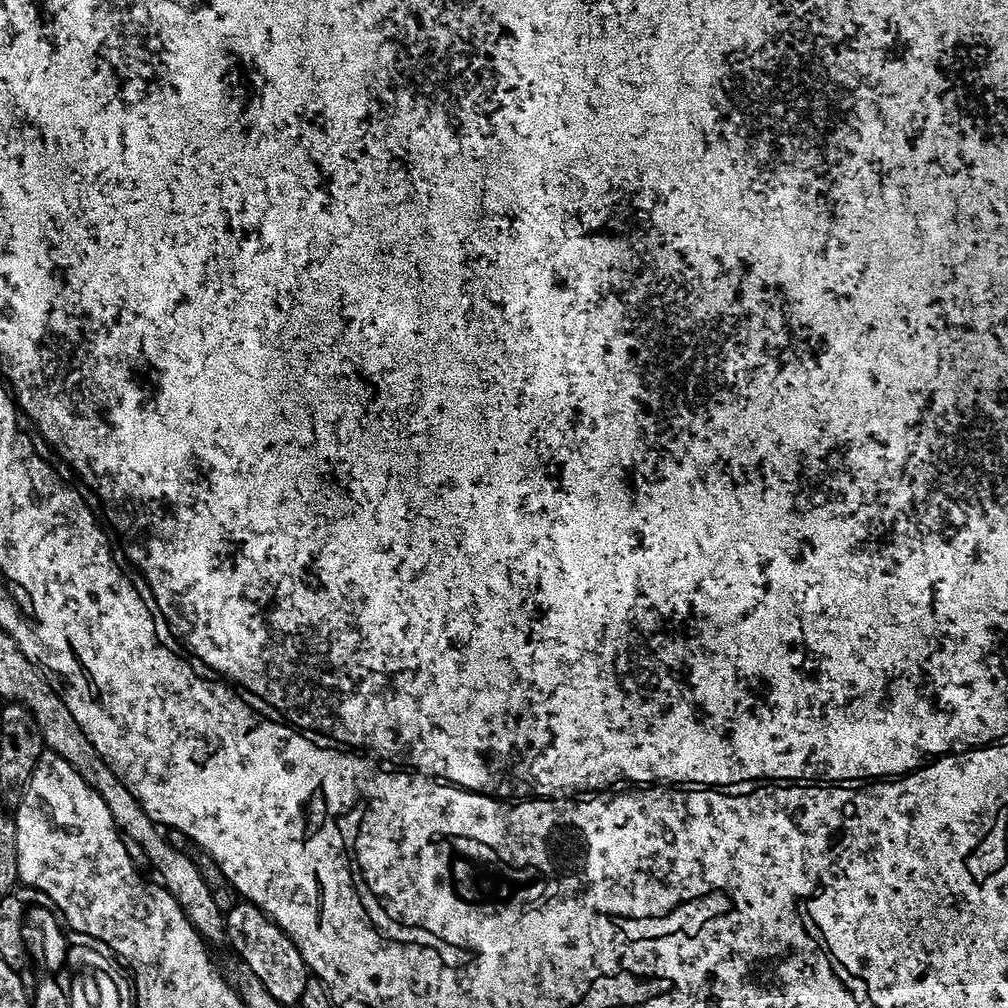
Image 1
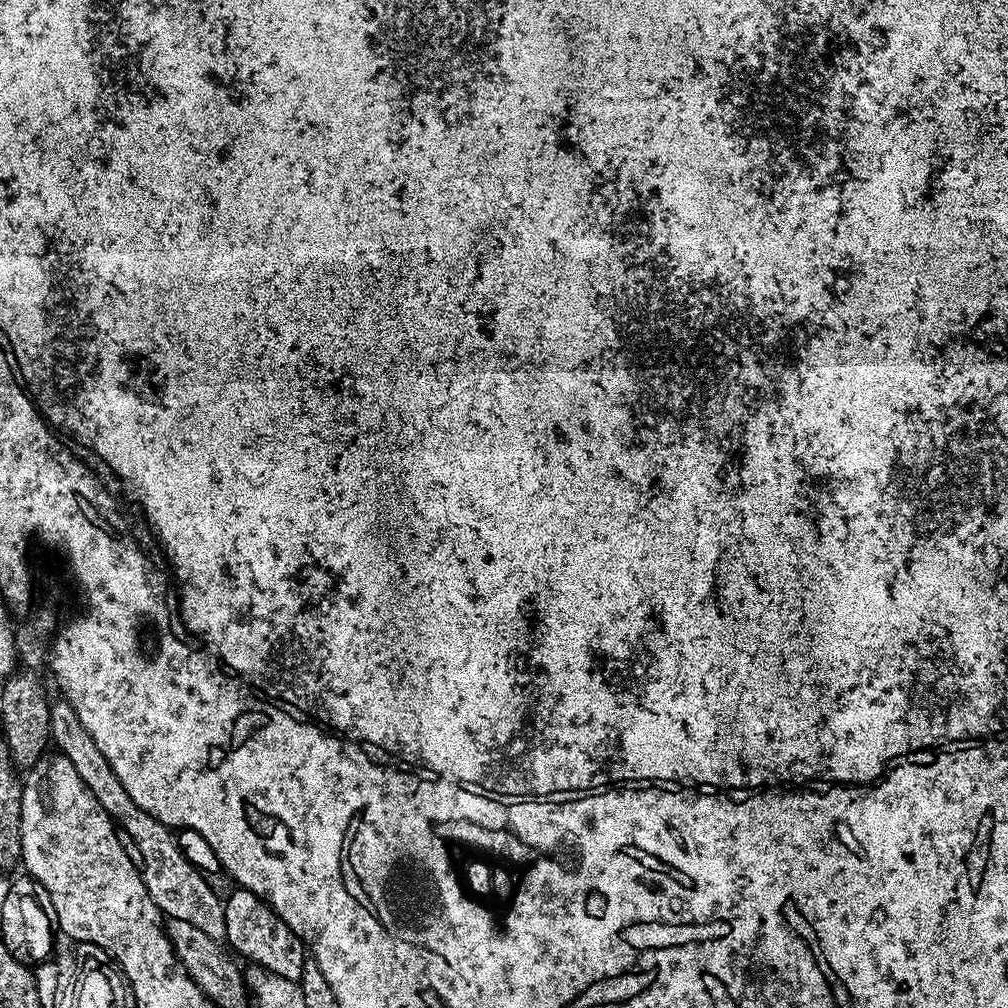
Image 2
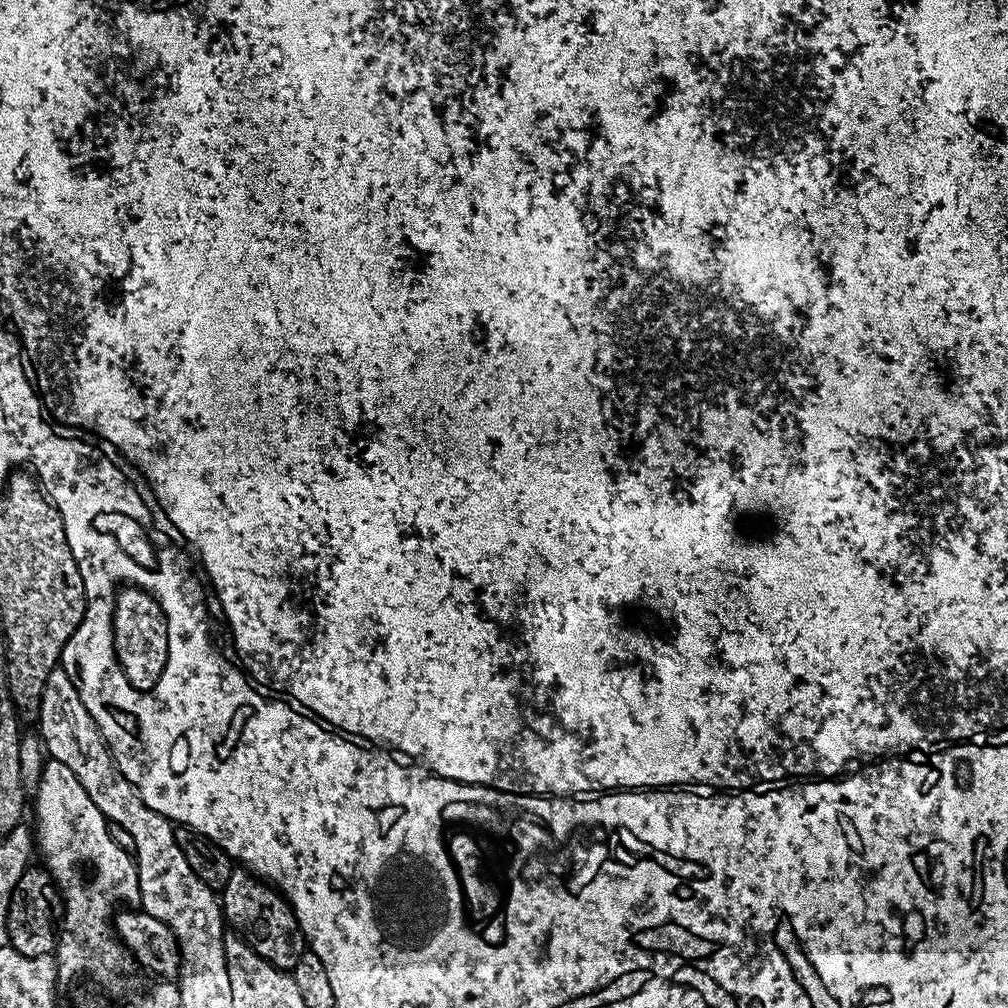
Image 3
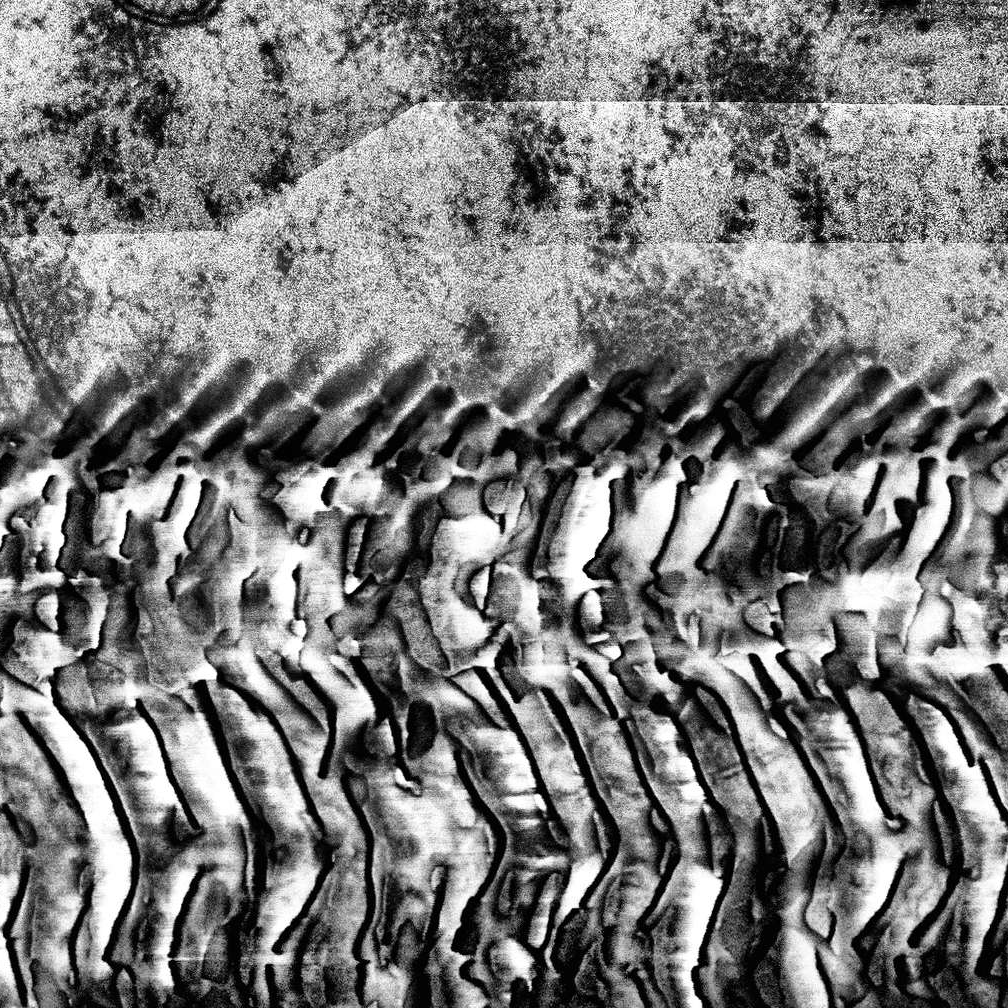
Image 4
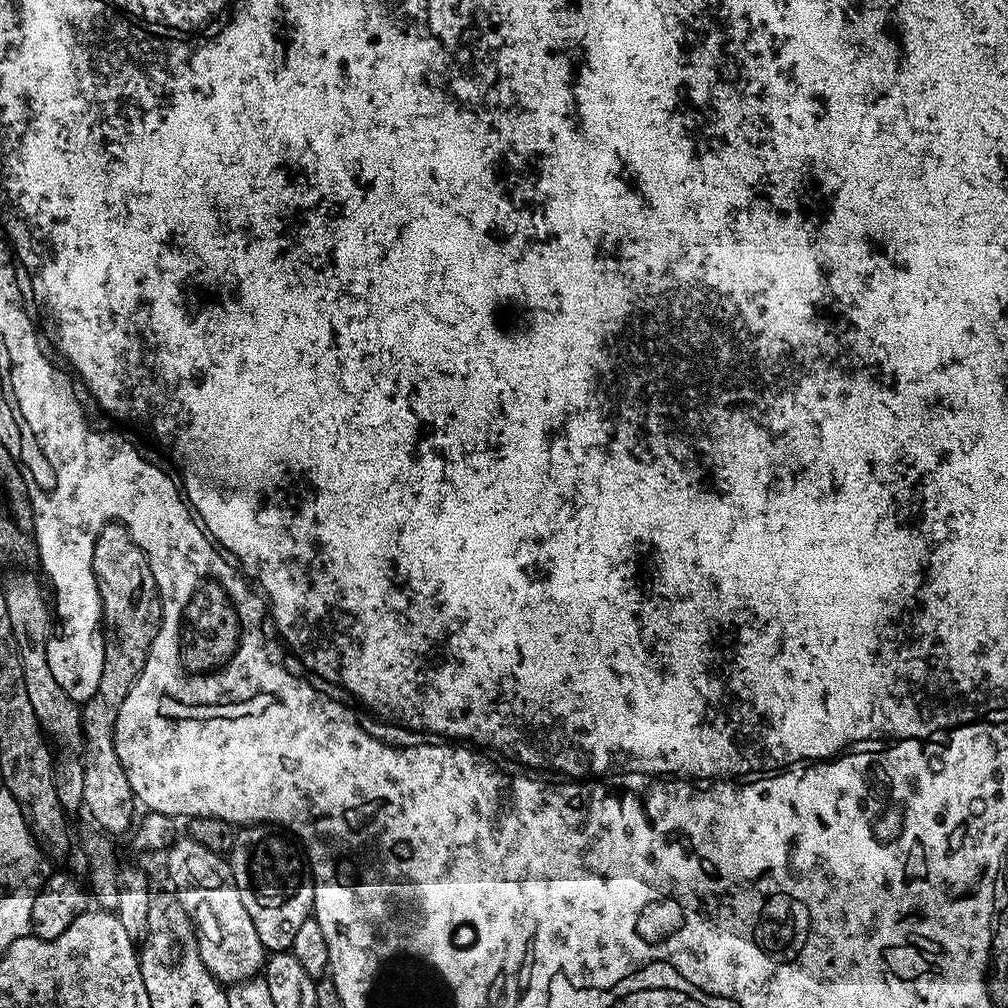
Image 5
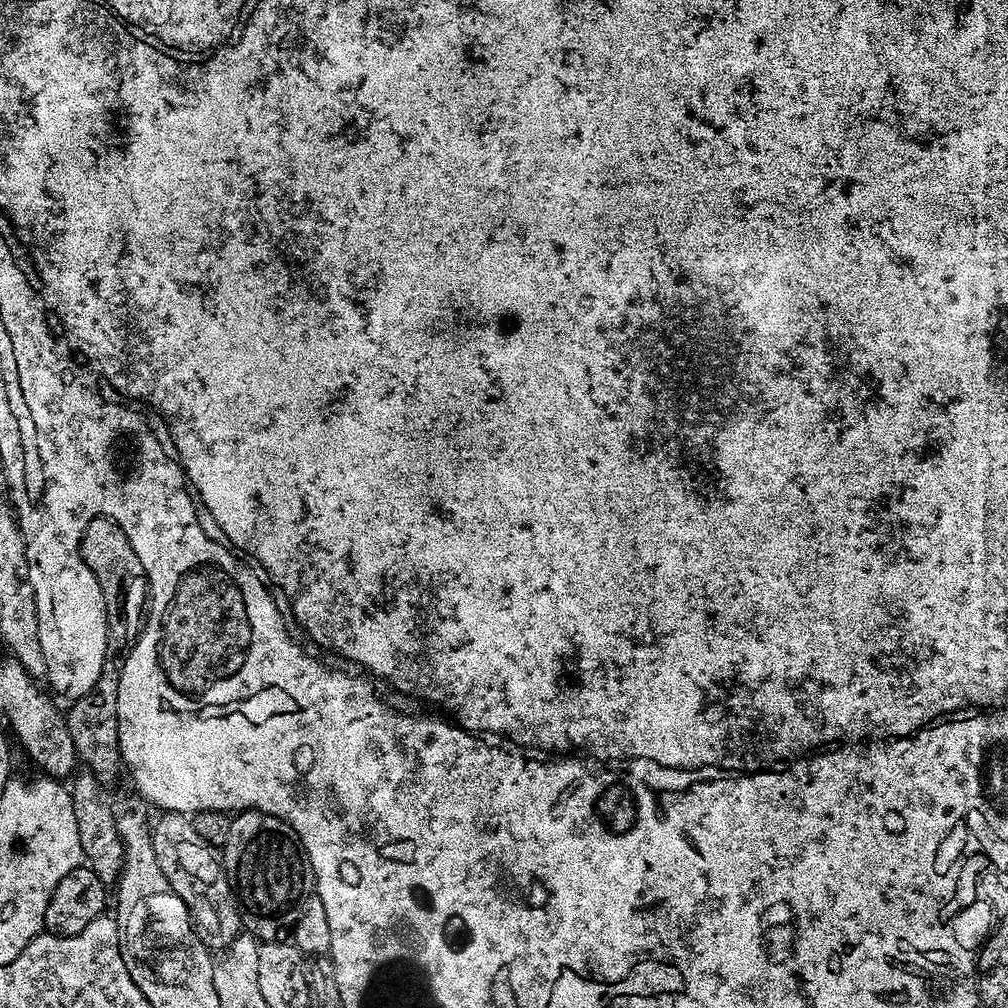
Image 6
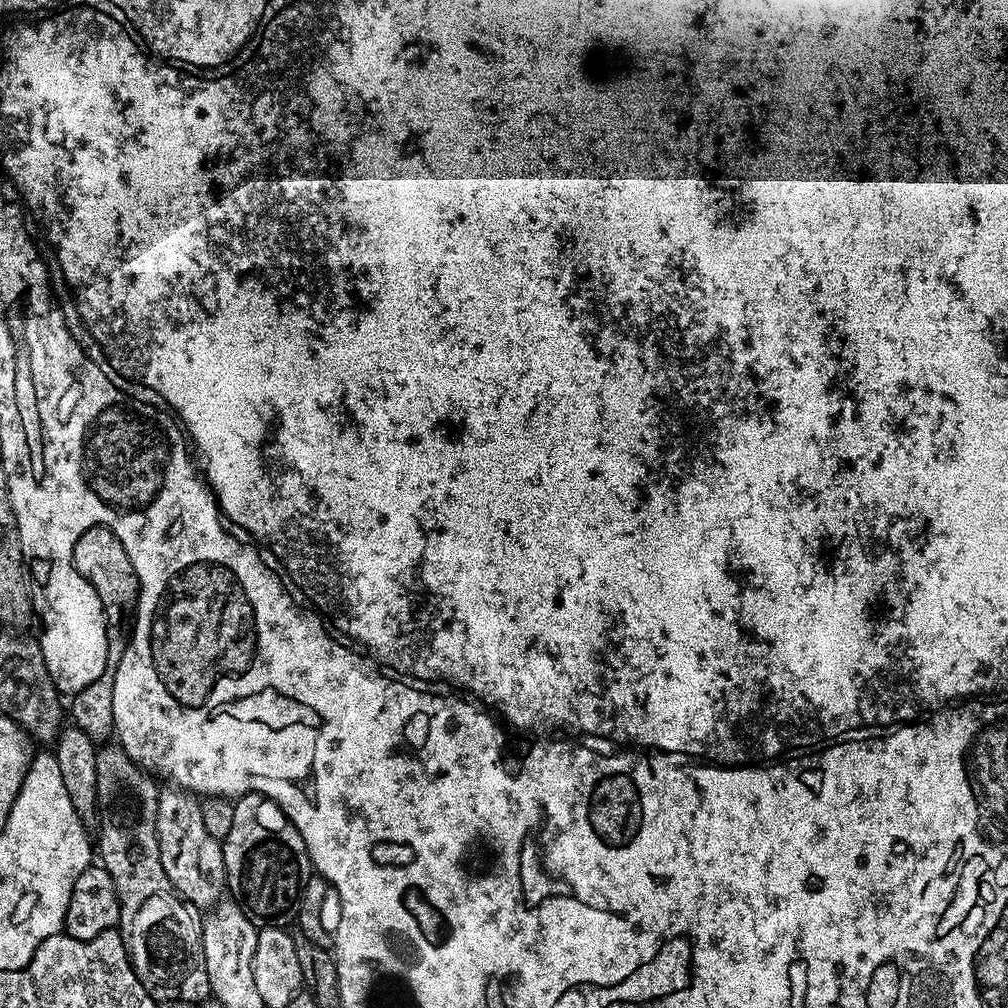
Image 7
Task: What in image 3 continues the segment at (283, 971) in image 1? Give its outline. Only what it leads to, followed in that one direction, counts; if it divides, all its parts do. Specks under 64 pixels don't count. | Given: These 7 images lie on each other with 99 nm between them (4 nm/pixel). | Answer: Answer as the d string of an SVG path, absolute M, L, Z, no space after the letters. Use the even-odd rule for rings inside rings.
M233 870L230 874L230 882L222 889L222 911L227 927L239 933L257 956L275 968L291 970L306 951L306 941L291 904L271 884L247 870Z

